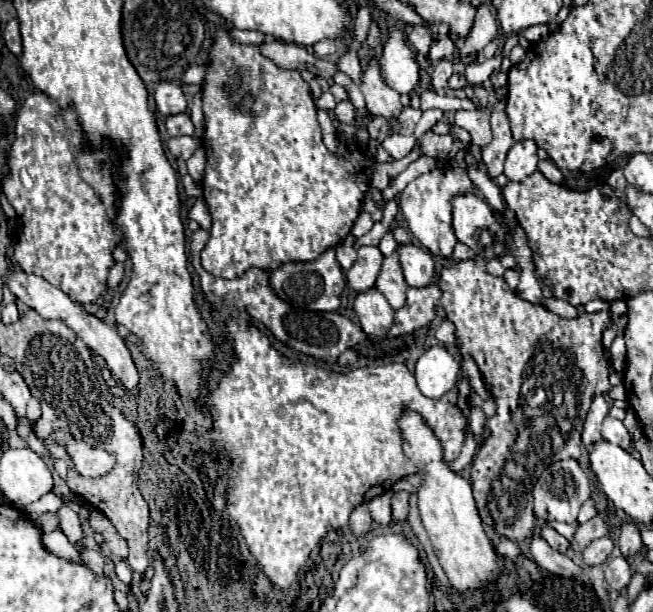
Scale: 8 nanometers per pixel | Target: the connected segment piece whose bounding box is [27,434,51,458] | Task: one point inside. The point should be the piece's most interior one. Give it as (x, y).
(33, 442)

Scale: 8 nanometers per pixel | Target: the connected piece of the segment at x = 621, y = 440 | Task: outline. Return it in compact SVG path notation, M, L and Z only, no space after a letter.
M607 416L607 418L603 420L601 438L607 440L607 442L611 442L611 444L621 446L621 448L627 450L627 452L631 452L631 436L629 436L627 428L623 426L623 422L619 422L619 420L611 418L611 416Z

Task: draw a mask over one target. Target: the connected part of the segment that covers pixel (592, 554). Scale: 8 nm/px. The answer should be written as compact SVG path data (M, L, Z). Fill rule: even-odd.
M609 536L593 540L583 552L583 562L587 566L599 566L599 564L603 564L607 560L611 550L613 550L613 540Z

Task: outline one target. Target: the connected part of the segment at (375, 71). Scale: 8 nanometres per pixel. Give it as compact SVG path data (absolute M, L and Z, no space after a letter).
M371 60L369 66L363 70L361 76L361 92L365 96L367 102L367 110L373 116L381 116L385 120L395 120L401 110L403 104L399 100L399 94L391 88L387 88L387 84L383 84L383 78L379 76L379 66L377 60Z

